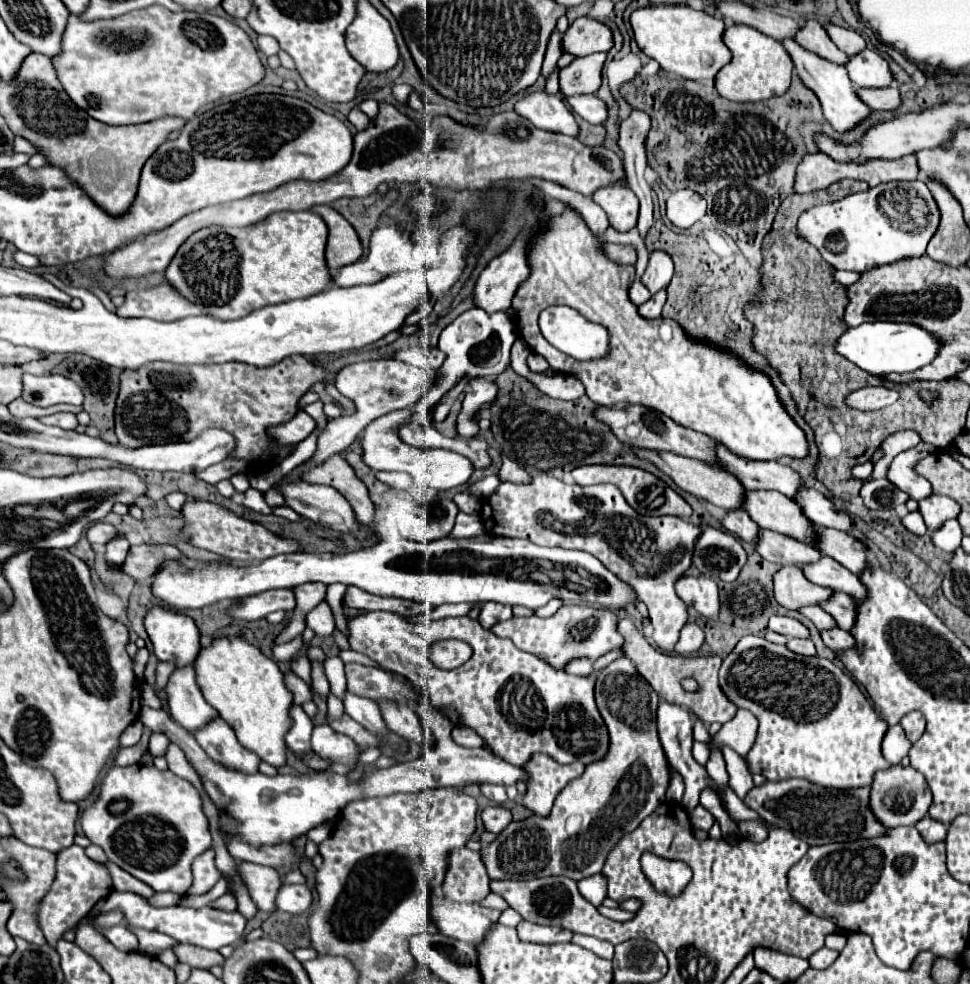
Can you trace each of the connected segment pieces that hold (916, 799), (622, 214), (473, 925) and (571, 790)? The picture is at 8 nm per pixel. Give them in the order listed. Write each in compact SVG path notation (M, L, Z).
M892 765L886 771L878 771L874 775L872 791L870 791L870 809L884 827L914 825L928 813L930 803L932 803L930 789L926 787L926 781L922 779L922 775L916 769Z
M612 183L608 187L600 187L592 199L606 211L608 221L618 231L628 231L636 227L638 219L638 197L630 191L628 183Z
M430 895L430 919L438 923L442 935L466 941L478 947L492 927L492 921L473 903L456 903L446 897Z
M626 657L616 659L614 663L610 663L606 669L598 673L596 705L610 731L608 755L600 759L598 763L586 765L586 771L562 789L548 817L530 815L522 821L512 821L496 837L496 841L490 843L488 849L482 849L482 861L488 869L490 879L524 881L524 879L538 879L548 875L566 875L574 881L580 881L582 877L602 871L606 857L616 847L616 843L624 835L632 833L640 825L640 821L648 817L664 801L664 793L670 785L672 767L668 765L668 759L664 755L662 743L658 739L658 729L656 729L658 701L660 697L656 695L656 691L638 675L634 665Z

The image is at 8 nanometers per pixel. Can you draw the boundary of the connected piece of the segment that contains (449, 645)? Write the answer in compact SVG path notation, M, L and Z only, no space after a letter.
M446 639L432 645L432 663L436 667L458 667L468 659L468 645L464 641Z

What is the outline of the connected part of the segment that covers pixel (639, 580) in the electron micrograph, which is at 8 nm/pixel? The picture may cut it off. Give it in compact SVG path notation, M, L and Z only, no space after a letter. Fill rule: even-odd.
M546 473L532 477L530 483L502 481L492 495L482 499L480 517L490 535L524 537L536 545L580 549L598 557L636 589L652 617L656 645L664 653L674 655L680 629L688 619L686 605L676 595L674 585L690 567L690 553L698 537L696 525L672 515L640 515L626 503L620 489L610 483L590 487L566 485Z

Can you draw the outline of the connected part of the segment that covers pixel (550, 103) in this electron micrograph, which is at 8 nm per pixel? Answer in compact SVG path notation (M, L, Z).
M546 89L526 93L522 99L514 103L514 111L530 119L540 129L556 131L572 137L578 133L578 125L572 113L562 103L562 99L558 95L546 93Z

